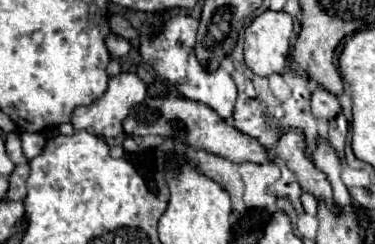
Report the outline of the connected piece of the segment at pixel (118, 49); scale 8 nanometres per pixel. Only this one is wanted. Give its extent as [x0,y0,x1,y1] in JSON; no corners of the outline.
[107,34,131,58]

